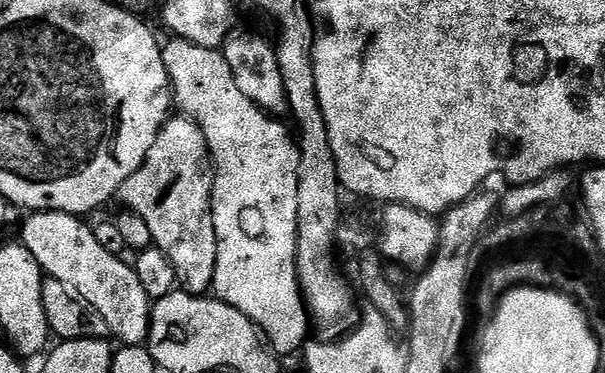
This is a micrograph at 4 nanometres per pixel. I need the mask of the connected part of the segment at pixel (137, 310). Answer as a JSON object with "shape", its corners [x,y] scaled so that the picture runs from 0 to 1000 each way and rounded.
{"shape":[[[53,568],[40,595],[40,662],[56,681],[56,694],[68,713],[71,732],[81,745],[96,751],[109,783],[116,783],[127,810],[152,831],[160,855],[187,895],[193,920],[207,928],[236,928],[245,914],[245,885],[250,879],[253,812],[241,794],[235,761],[228,751],[223,721],[203,700],[203,689],[175,676],[162,643],[155,643],[152,606],[137,606],[134,587],[122,574],[94,574],[91,568]]]}

